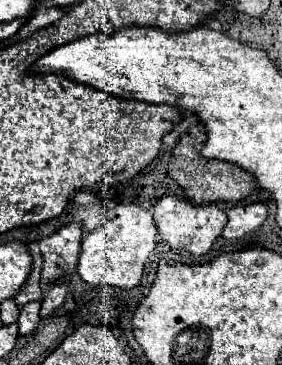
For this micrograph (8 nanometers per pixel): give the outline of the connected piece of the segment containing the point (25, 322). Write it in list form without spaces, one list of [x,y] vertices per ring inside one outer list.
[[[29,302],[21,308],[21,314],[19,314],[19,334],[25,336],[29,332],[33,332],[39,324],[39,308],[41,308],[41,302]]]

